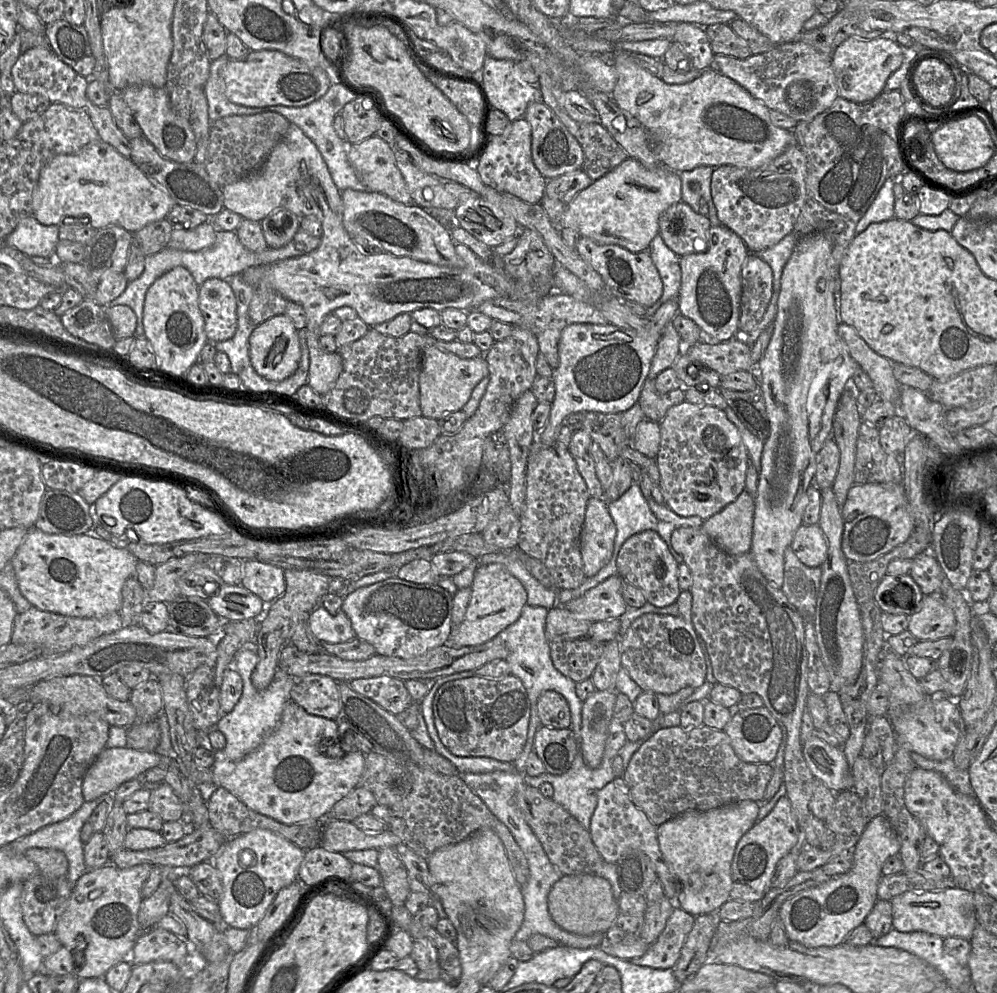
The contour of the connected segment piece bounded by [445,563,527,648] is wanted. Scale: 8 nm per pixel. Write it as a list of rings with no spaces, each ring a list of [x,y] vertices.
[[[502,564],[478,565],[471,585],[471,597],[463,621],[453,626],[445,645],[453,648],[481,645],[513,624],[527,604],[527,593],[522,583]]]

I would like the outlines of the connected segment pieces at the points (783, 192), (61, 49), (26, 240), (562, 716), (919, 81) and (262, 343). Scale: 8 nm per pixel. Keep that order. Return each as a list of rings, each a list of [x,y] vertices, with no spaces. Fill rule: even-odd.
[[[796,142],[771,162],[756,169],[729,165],[714,168],[711,178],[711,195],[720,226],[737,234],[751,254],[757,254],[776,245],[787,234],[794,232],[794,225],[806,200],[806,177],[806,156]]]
[[[60,19],[45,25],[45,36],[49,47],[58,58],[89,82],[95,58],[85,27]]]
[[[26,215],[3,240],[3,245],[16,248],[29,257],[54,258],[58,233],[59,225],[45,226],[32,215]]]
[[[554,690],[541,693],[537,701],[537,713],[542,726],[564,729],[571,725],[568,702],[563,695]]]
[[[937,59],[922,61],[914,71],[913,82],[921,101],[933,108],[943,107],[953,97],[954,75]]]
[[[284,313],[276,315],[257,325],[249,338],[249,358],[254,370],[270,381],[283,381],[298,368],[301,349],[298,330]]]

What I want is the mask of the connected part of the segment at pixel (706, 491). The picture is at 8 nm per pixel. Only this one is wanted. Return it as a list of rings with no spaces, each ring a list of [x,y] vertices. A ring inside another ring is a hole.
[[[684,401],[678,405],[668,409],[664,419],[659,423],[660,426],[660,446],[656,457],[656,464],[660,472],[659,487],[664,497],[665,505],[680,516],[699,516],[703,520],[707,520],[725,506],[734,502],[746,487],[746,475],[748,469],[748,454],[743,442],[742,436],[736,426],[728,419],[725,412],[714,406],[699,406],[697,404]]]

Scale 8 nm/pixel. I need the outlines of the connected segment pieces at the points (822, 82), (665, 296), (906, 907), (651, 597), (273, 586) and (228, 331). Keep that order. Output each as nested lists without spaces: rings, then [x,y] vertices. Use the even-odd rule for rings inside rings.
[[[798,39],[774,45],[767,52],[751,54],[745,59],[715,54],[710,69],[737,82],[767,108],[777,110],[797,122],[812,120],[838,97],[831,56]]]
[[[660,234],[653,238],[647,251],[658,270],[663,284],[660,299],[646,309],[644,317],[651,318],[666,301],[678,298],[681,285],[681,267],[680,257],[667,247]]]
[[[961,888],[942,891],[904,892],[891,900],[892,927],[899,932],[923,931],[942,938],[960,937],[971,940],[978,924],[974,893]]]
[[[644,530],[629,537],[618,552],[616,566],[617,574],[624,581],[641,589],[647,602],[656,607],[676,603],[681,593],[678,584],[678,562],[665,541],[654,530]]]
[[[246,560],[241,585],[264,602],[276,601],[286,590],[284,570],[258,560]]]
[[[209,278],[199,286],[199,309],[210,342],[232,338],[237,329],[237,300],[225,280]]]

